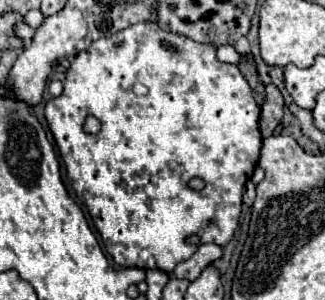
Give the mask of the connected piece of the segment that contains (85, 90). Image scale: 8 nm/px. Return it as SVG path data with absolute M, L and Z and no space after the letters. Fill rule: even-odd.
M136 23L130 25L122 31L118 31L116 35L112 35L110 39L98 39L94 41L86 51L78 53L78 57L74 59L74 63L70 65L66 79L64 79L64 91L60 97L50 99L46 103L44 109L44 117L50 125L50 131L54 135L54 141L60 149L60 155L66 163L66 173L68 179L72 181L72 187L76 191L76 197L84 203L84 207L88 209L94 227L98 229L106 251L112 255L112 259L120 265L120 267L140 267L140 269L160 269L170 273L170 269L174 269L178 263L190 259L196 253L196 245L188 245L186 237L192 233L200 235L200 243L216 243L216 245L226 245L236 227L238 227L238 217L240 217L240 207L242 207L242 183L246 183L250 179L250 175L254 173L256 165L258 165L258 157L260 157L260 149L262 149L262 135L260 135L260 107L256 105L254 97L252 97L252 89L246 83L246 79L242 77L240 69L236 65L228 65L228 63L220 63L216 59L216 47L210 43L198 43L192 41L184 35L178 33L170 33L160 29L156 23ZM162 41L168 41L176 47L176 51L170 51L162 45ZM88 115L94 115L100 123L102 129L96 135L90 135L84 131L84 119ZM192 177L200 177L204 179L206 187L202 191L192 191L188 187L188 181Z

